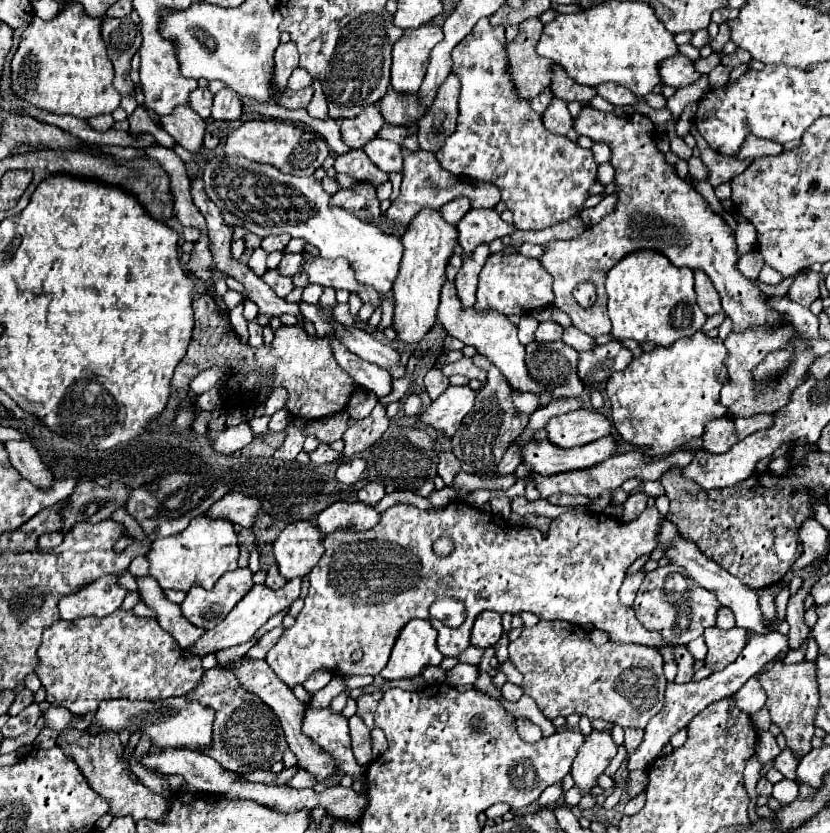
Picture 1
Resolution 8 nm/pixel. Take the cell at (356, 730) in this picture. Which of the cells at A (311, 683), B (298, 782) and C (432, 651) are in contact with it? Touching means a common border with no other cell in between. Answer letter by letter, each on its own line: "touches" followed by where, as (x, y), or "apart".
A: apart
B: apart
C: apart

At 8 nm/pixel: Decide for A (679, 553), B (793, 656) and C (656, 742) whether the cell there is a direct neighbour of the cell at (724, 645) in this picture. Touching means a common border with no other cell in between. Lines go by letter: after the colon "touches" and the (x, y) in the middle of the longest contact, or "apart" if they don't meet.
A: touches (742, 628)
B: apart
C: touches (735, 659)

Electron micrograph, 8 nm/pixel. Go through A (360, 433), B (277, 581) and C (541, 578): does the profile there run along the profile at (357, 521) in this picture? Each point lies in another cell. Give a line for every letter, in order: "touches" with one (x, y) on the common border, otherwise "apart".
A: apart
B: apart
C: touches (355, 531)

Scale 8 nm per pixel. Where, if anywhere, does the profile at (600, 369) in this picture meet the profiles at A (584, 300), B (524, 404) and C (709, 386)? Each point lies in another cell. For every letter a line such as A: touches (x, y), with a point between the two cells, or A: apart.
A: apart
B: apart
C: touches (618, 370)

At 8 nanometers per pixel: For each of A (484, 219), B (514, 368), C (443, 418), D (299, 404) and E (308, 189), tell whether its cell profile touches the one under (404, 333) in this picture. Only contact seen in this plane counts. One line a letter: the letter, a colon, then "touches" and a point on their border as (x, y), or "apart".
A: touches (457, 234)
B: touches (439, 300)
C: apart
D: apart
E: touches (398, 268)

